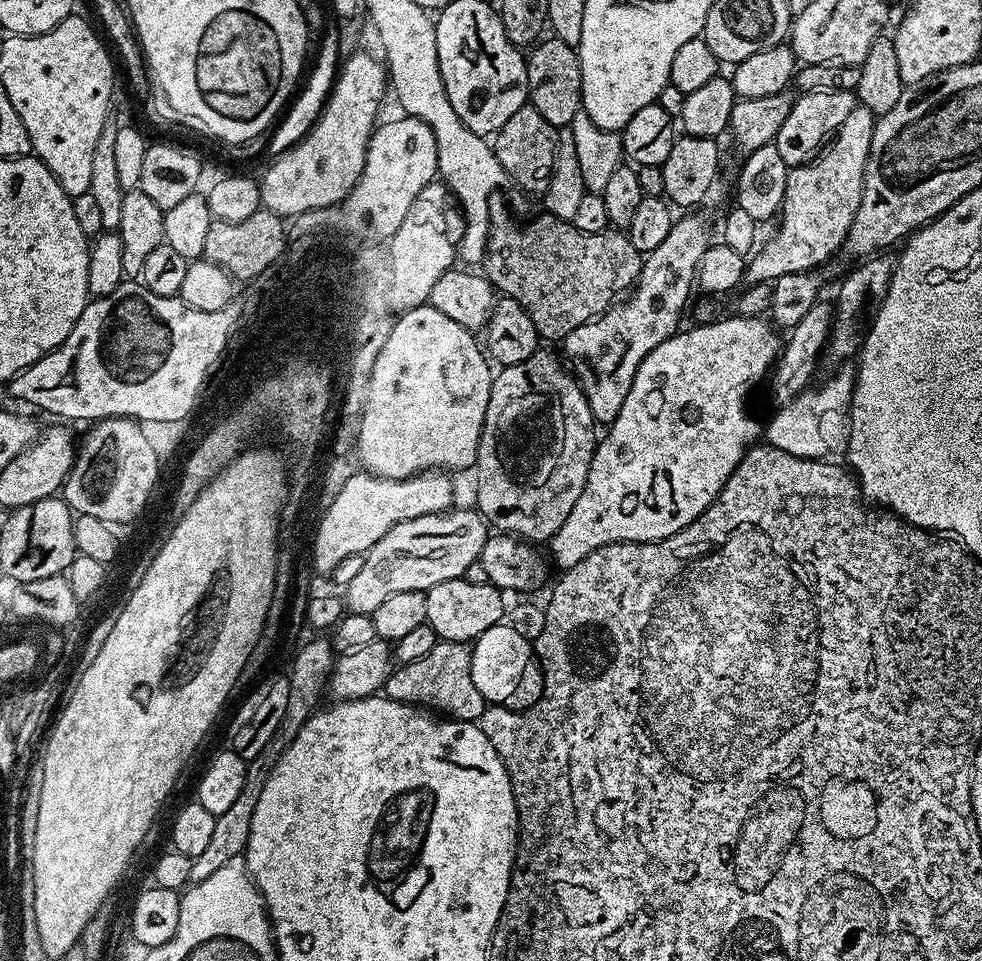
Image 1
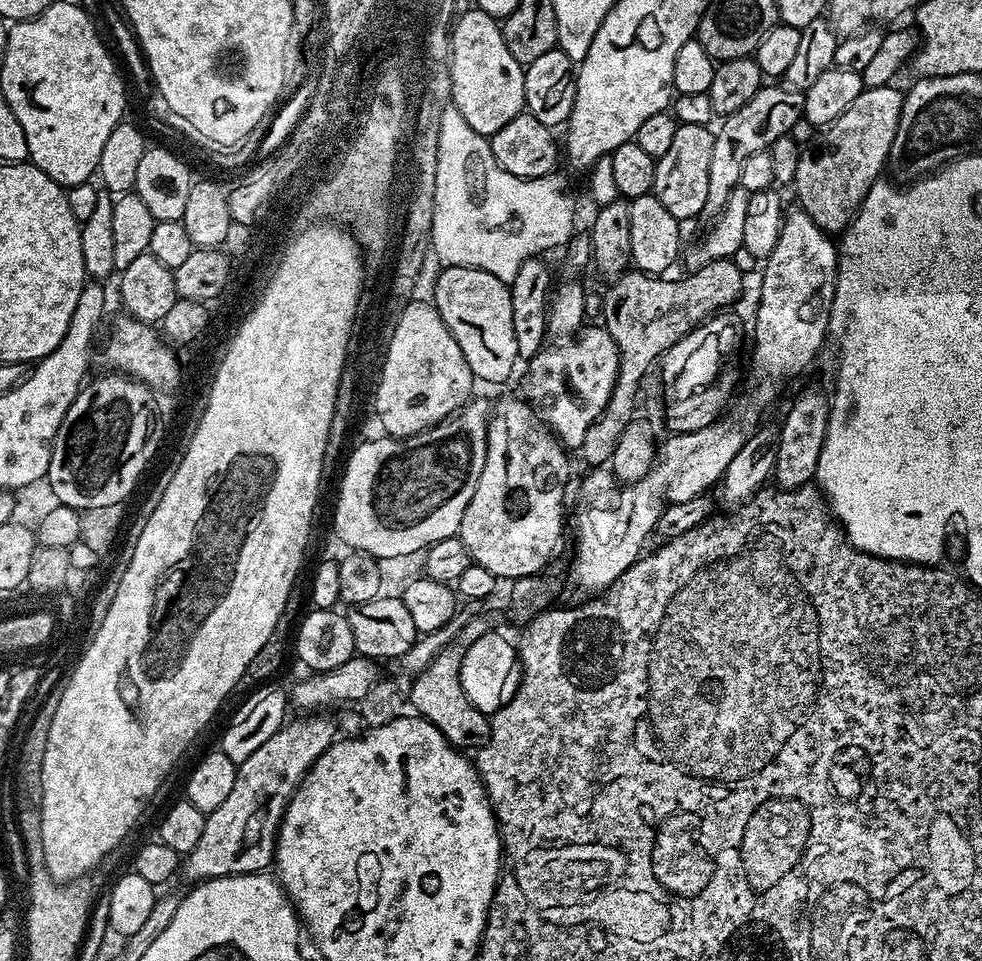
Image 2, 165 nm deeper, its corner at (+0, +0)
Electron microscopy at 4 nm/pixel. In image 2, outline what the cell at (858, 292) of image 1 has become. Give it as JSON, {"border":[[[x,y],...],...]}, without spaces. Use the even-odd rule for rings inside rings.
{"border":[[[804,392],[789,406],[788,413],[784,416],[784,424],[779,425],[780,439],[774,445],[773,473],[777,489],[791,490],[813,483],[818,454],[822,454],[822,446],[826,442],[829,407],[829,397],[820,392]]]}

